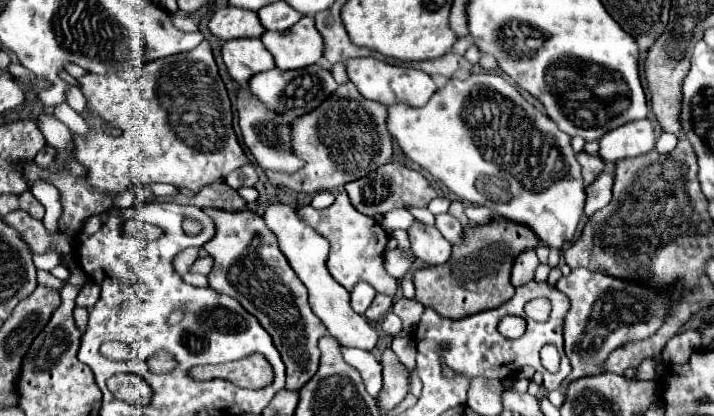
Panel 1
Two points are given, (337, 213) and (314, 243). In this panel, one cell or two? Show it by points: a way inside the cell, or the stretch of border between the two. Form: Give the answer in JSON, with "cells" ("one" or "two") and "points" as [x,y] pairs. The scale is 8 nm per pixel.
{"cells":"two","points":[[299,209],[299,217],[308,226],[317,230],[324,238],[330,241],[331,248],[327,259],[328,270],[332,278],[351,293]]}

